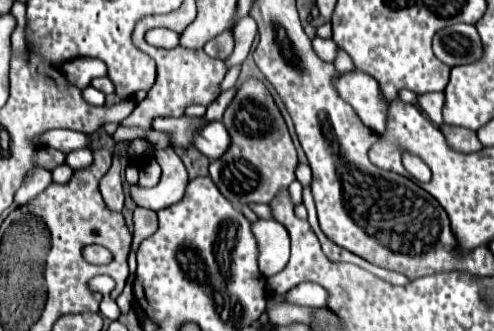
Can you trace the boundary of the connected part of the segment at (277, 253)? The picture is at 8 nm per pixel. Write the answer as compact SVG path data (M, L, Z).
M257 220L253 234L259 242L259 270L265 278L275 276L289 260L289 232L277 220Z

